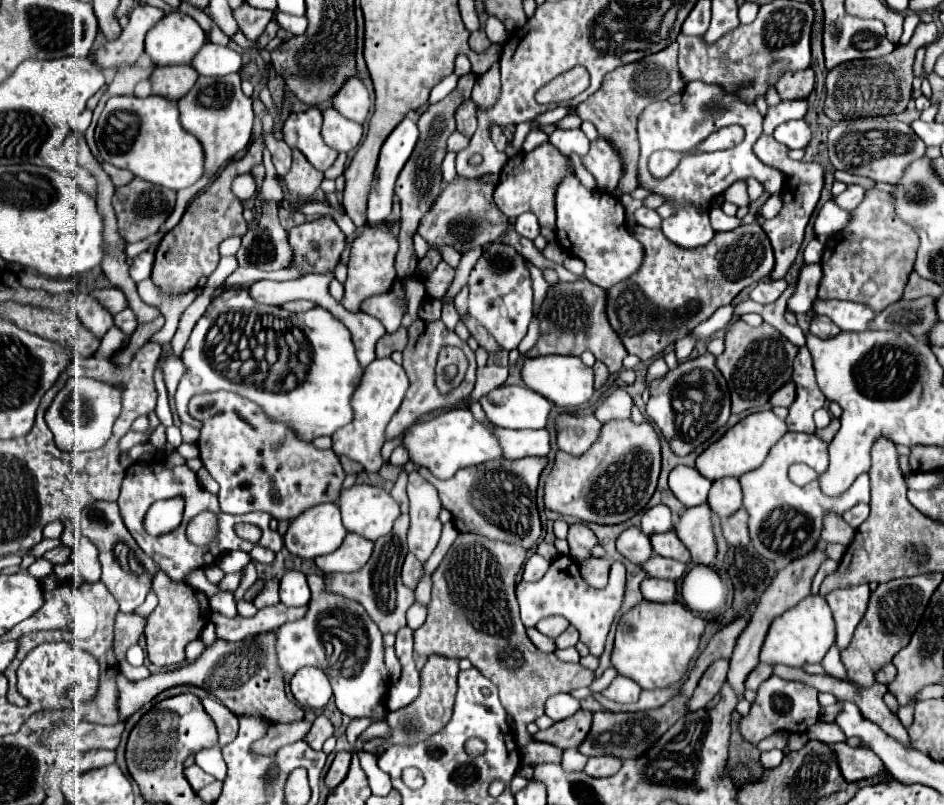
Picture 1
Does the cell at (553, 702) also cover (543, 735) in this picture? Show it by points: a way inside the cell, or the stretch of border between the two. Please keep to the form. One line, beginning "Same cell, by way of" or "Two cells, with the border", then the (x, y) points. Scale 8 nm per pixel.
Two cells, with the border (555, 723), (561, 722), (562, 720), (565, 720), (566, 718), (573, 716), (574, 714), (576, 714), (576, 712), (579, 712), (581, 709)

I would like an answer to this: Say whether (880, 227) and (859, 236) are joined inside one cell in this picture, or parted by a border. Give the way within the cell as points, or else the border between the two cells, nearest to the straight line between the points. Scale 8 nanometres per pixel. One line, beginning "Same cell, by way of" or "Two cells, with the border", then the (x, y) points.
Same cell, by way of (871, 234)

